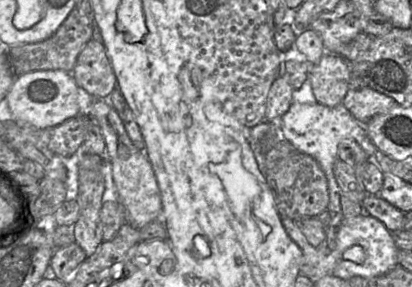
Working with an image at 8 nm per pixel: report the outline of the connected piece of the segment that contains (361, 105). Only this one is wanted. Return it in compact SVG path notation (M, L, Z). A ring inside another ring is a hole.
M370 87L349 89L343 105L361 124L366 124L376 115L386 113L396 105L391 97L377 92Z

